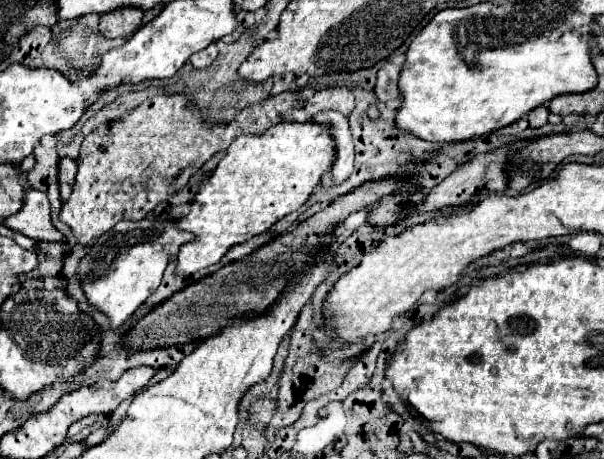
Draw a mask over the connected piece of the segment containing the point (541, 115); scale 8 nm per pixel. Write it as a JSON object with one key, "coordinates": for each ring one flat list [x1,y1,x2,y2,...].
{"coordinates":[[539,106,535,110,529,112,529,126,531,128,541,128,547,124,547,116,549,116,549,110,545,106]]}

